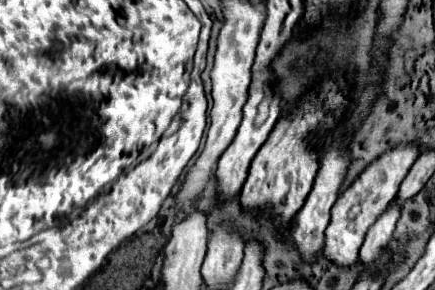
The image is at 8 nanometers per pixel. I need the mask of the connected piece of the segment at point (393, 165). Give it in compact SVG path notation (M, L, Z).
M399 145L375 163L371 163L359 177L357 181L335 201L331 209L331 221L325 229L325 247L323 247L323 257L337 267L351 267L359 257L359 247L365 239L367 229L375 223L375 219L389 207L389 203L395 199L401 181L405 179L407 171L417 159L417 145Z

